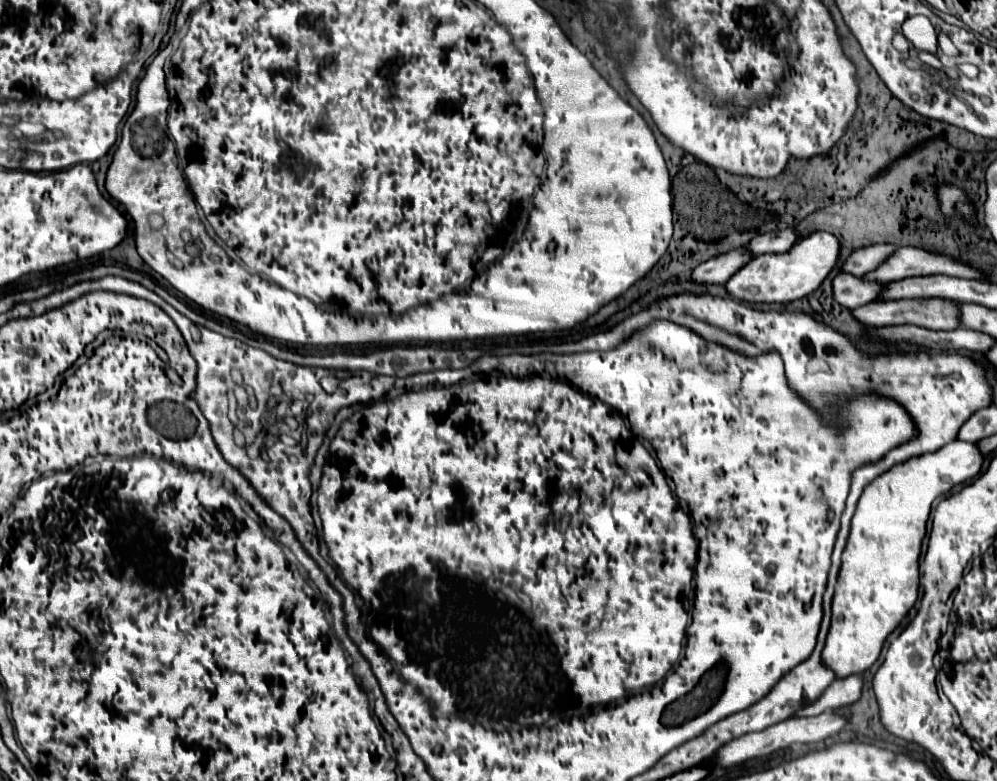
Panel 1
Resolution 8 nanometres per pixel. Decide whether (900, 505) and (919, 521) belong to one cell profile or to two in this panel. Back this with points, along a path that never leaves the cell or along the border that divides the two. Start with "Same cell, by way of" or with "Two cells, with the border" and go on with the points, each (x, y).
Same cell, by way of (912, 513)

